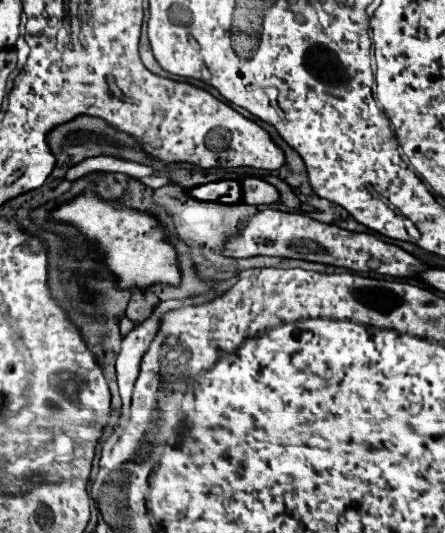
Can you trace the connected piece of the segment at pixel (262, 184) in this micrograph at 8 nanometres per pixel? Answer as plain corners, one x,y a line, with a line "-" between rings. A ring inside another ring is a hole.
246,177
242,181
242,187
244,187
244,203
248,205
270,205
280,201
278,189
260,177

